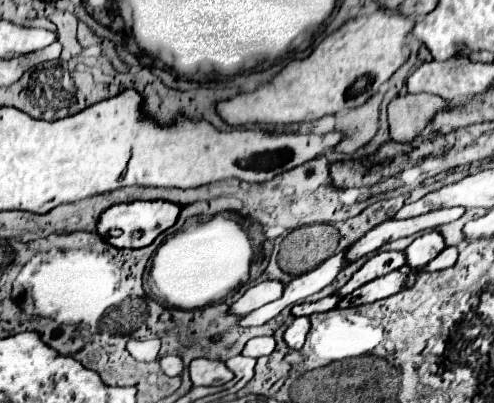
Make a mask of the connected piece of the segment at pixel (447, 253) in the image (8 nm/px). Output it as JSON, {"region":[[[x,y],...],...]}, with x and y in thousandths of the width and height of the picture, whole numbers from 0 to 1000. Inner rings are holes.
{"region":[[[905,610],[881,645],[872,645],[856,670],[868,670],[868,675],[881,675],[881,670],[897,670],[897,665],[909,665],[925,650],[925,635],[929,635],[929,615],[925,610]]]}

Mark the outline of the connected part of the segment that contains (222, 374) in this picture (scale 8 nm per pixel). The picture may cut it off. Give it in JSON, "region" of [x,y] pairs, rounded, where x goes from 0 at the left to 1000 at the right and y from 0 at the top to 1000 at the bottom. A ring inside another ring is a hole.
{"region":[[[399,888],[383,903],[391,958],[451,958],[472,938],[472,923],[447,893]]]}

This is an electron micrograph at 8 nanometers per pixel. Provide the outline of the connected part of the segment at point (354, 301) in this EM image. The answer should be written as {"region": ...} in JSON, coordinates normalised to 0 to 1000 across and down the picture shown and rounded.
{"region":[[[812,660],[808,670],[783,680],[783,685],[771,685],[771,690],[759,690],[755,700],[723,715],[715,730],[698,734],[690,749],[686,749],[686,764],[706,764],[706,759],[727,759],[727,754],[743,754],[743,749],[763,749],[763,744],[775,744],[775,739],[787,739],[812,720],[824,720],[840,705],[840,690],[844,690],[844,670],[828,665],[828,660]]]}

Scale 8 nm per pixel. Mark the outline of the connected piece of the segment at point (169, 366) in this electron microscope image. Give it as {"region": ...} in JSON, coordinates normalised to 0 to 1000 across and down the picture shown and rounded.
{"region":[[[330,883],[326,913],[338,933],[362,933],[370,923],[370,893],[366,893],[366,883]]]}

